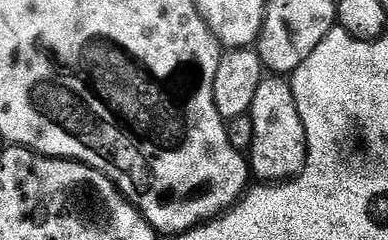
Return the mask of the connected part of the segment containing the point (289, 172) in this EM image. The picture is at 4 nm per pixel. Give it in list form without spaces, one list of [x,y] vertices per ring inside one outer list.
[[[265,77],[254,93],[251,112],[254,137],[250,148],[250,171],[257,180],[268,185],[295,179],[306,165],[308,142],[298,105],[294,101],[292,84],[284,77]]]

